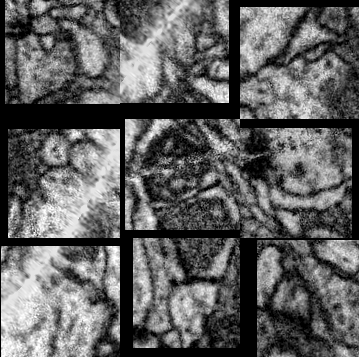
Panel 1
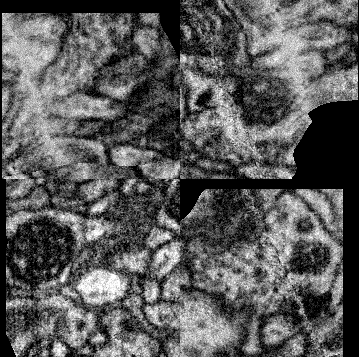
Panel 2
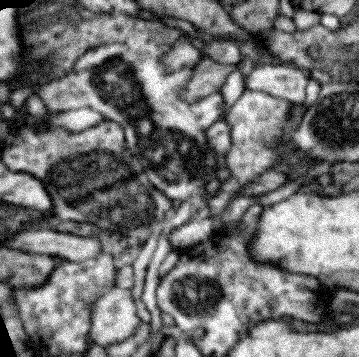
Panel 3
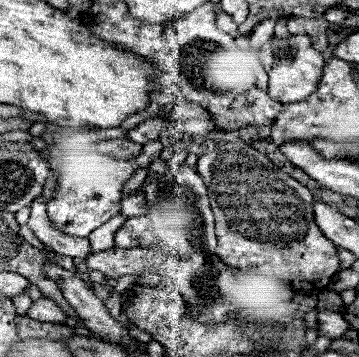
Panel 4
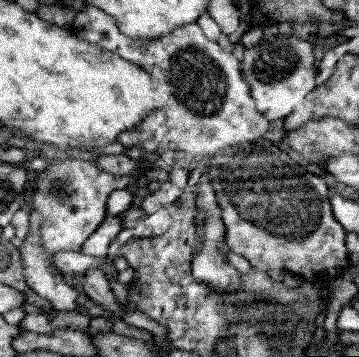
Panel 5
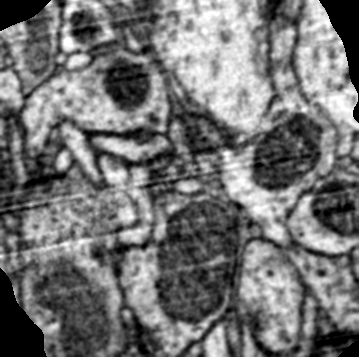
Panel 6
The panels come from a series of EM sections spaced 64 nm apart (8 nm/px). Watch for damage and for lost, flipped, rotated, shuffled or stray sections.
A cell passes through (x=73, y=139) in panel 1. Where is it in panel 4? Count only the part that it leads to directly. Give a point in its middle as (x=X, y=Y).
(x=102, y=239)

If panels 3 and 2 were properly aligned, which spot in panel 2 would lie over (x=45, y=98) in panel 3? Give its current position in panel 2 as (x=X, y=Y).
(x=323, y=63)

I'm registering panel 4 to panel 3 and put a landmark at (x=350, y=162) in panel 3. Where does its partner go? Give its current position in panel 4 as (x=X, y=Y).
(x=15, y=132)

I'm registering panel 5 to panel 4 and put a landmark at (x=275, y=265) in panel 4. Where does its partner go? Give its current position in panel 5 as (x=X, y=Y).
(x=286, y=253)

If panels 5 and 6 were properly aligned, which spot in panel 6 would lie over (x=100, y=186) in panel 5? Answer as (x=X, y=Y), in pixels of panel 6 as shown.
(x=150, y=117)

